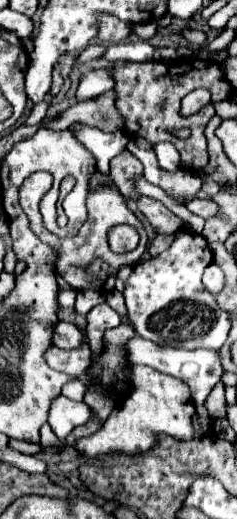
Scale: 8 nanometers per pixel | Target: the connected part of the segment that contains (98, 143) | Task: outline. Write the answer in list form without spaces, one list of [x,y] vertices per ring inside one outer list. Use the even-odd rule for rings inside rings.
[[[72,125],[70,127],[76,137],[80,139],[82,145],[90,147],[90,151],[94,153],[94,157],[98,159],[98,171],[102,175],[110,175],[110,167],[108,161],[120,153],[122,147],[126,147],[128,143],[128,135],[124,131],[114,131],[114,133],[104,133],[100,129],[94,127],[86,127],[86,125]]]

